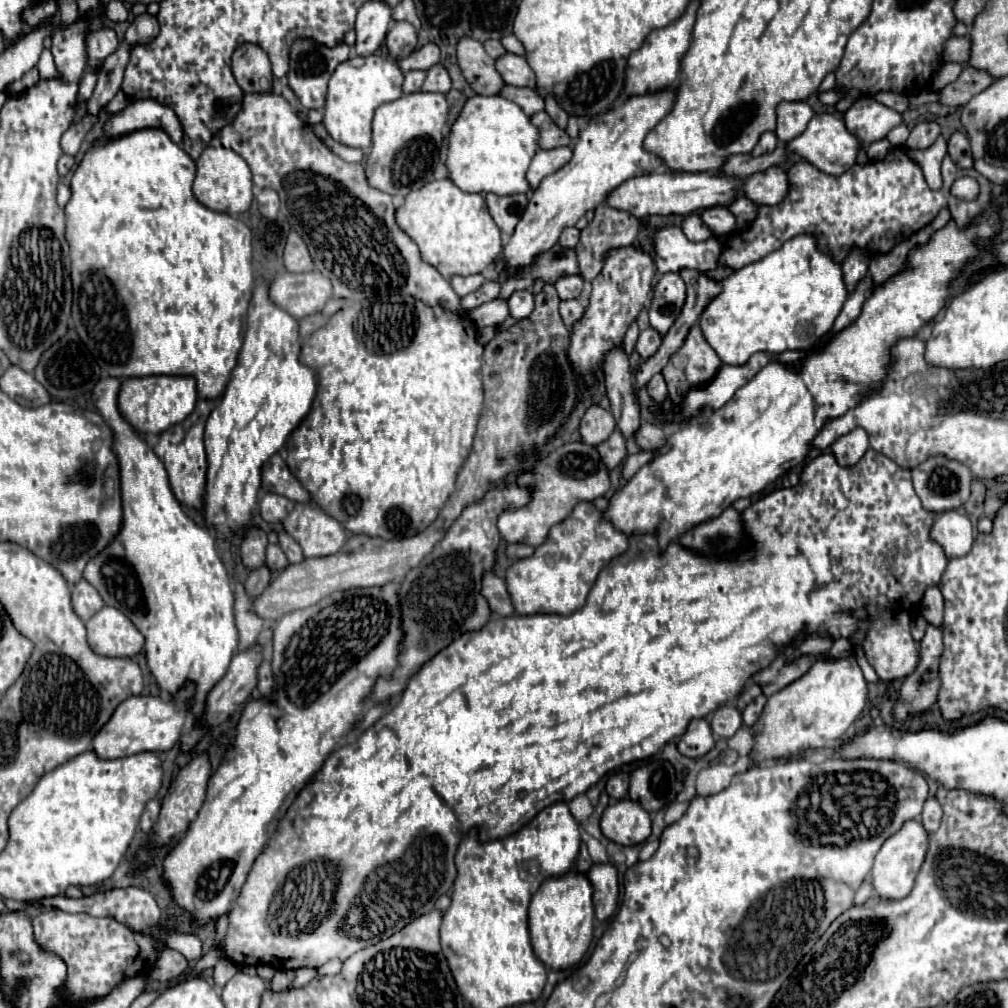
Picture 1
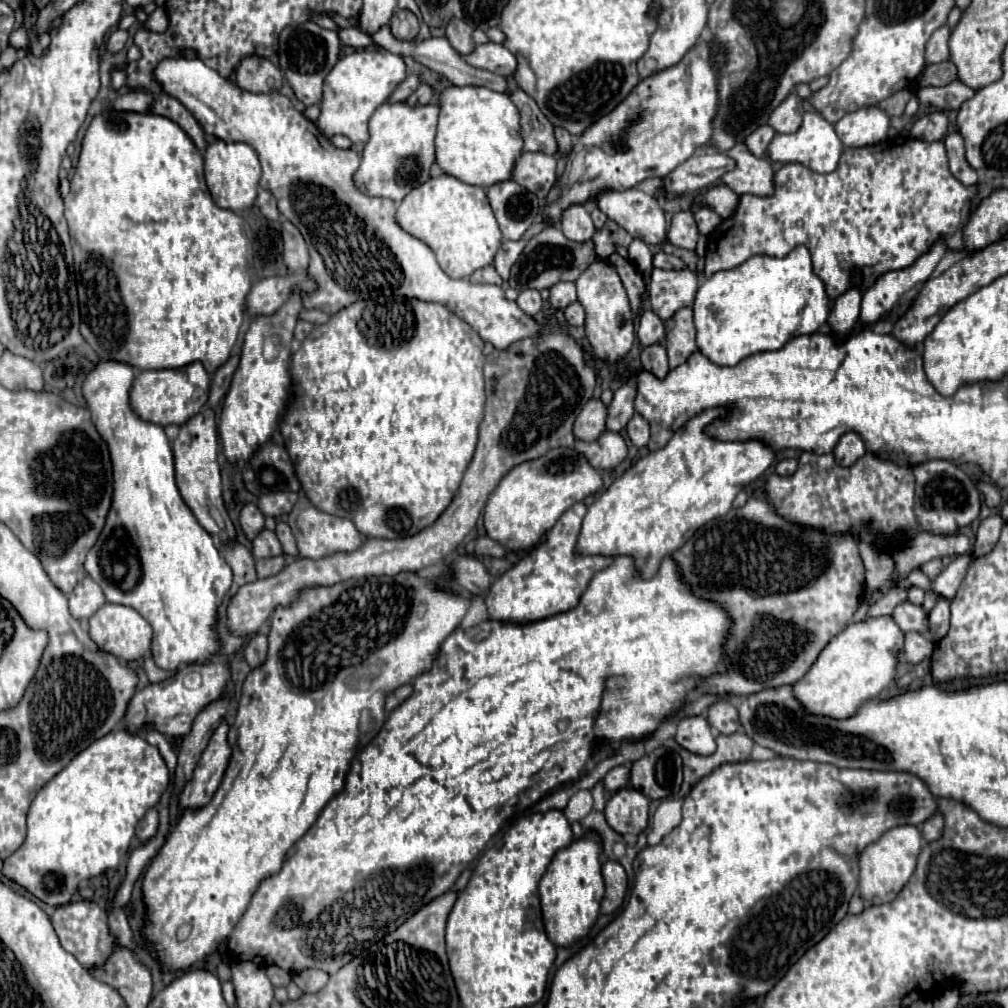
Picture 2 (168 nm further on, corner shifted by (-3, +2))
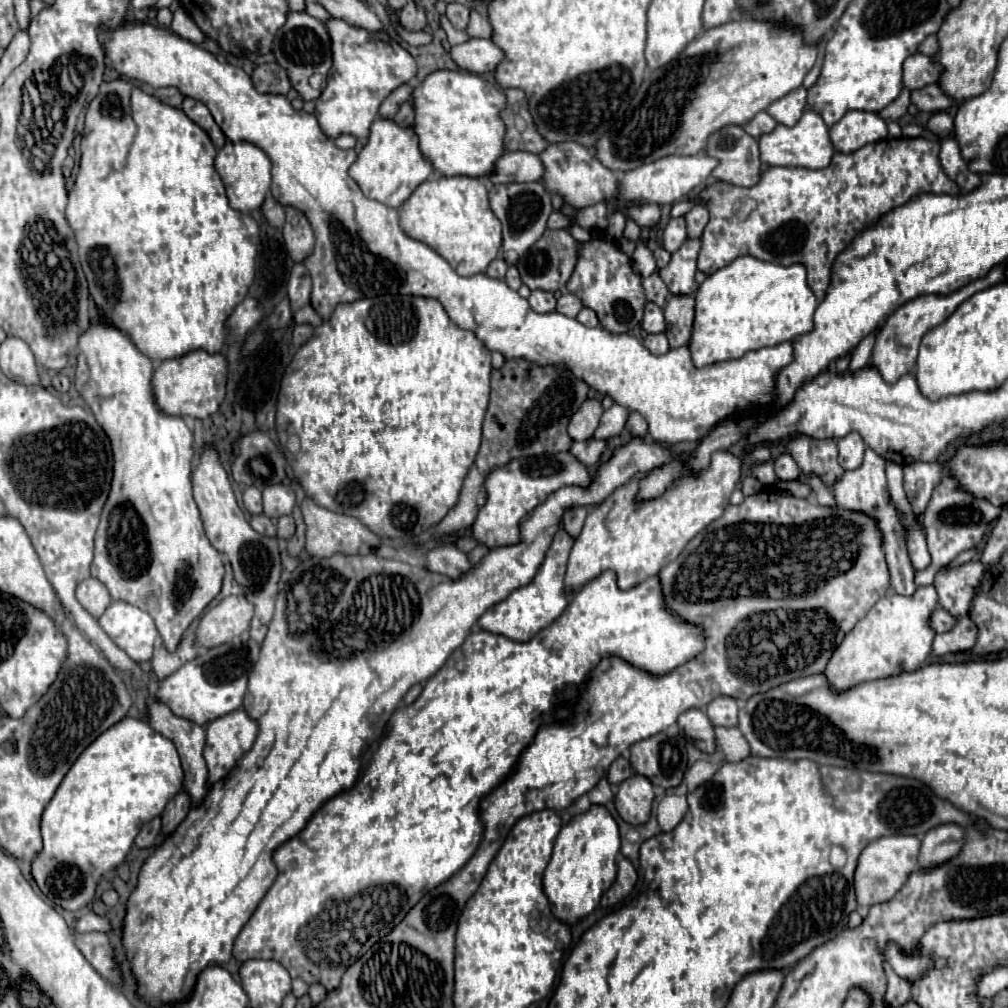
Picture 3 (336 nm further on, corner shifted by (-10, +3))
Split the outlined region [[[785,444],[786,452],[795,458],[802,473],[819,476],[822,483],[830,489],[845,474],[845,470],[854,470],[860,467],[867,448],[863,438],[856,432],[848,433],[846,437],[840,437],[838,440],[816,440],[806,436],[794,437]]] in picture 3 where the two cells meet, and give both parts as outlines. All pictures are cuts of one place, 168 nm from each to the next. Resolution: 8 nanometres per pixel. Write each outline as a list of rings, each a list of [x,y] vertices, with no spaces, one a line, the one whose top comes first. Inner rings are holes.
[[[851,432],[846,437],[836,440],[838,447],[839,465],[846,470],[854,470],[860,467],[866,451],[866,443],[859,433]]]
[[[800,436],[785,442],[786,452],[795,458],[804,474],[819,476],[828,488],[834,487],[845,470],[838,462],[836,440],[816,440]]]

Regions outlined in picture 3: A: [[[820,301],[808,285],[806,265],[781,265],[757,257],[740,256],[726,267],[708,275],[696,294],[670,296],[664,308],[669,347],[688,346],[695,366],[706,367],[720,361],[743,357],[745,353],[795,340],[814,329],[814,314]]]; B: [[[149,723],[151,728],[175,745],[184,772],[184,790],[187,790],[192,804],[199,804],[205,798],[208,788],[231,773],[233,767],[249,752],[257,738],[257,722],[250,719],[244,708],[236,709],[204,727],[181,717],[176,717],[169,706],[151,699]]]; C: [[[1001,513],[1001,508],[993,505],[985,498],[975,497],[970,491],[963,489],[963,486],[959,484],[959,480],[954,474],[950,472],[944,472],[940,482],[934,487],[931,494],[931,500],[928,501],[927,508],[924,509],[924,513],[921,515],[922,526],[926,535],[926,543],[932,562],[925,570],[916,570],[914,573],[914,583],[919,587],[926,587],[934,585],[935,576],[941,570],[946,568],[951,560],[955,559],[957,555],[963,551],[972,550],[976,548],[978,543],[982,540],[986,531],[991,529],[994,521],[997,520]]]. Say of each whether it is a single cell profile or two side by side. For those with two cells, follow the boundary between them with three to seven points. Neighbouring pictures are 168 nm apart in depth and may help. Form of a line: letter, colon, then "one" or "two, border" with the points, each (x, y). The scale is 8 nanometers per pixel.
A: two, border (696, 294), (693, 298), (694, 319), (688, 345)
B: two, border (205, 727), (205, 741), (202, 754), (207, 770), (205, 781), (207, 788)
C: one

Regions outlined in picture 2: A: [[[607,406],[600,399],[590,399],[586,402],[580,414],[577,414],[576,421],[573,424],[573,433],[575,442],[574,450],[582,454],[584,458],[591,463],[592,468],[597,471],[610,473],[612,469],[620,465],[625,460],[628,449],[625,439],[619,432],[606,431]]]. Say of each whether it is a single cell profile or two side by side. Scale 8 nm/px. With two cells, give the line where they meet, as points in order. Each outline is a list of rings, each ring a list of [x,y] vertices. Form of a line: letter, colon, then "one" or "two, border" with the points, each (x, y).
A: two, border (605, 431), (592, 441), (575, 439)

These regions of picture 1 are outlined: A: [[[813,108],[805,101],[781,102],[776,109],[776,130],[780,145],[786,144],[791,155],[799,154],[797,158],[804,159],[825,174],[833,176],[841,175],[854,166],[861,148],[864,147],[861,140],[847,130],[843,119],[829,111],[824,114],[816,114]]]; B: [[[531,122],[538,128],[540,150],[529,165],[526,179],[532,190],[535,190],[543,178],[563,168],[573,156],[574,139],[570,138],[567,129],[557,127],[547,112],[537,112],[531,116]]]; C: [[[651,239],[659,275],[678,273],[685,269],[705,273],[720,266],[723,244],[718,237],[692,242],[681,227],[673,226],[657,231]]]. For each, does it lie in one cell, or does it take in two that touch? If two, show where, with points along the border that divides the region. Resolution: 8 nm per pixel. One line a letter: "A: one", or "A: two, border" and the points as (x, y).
A: two, border (815, 113), (800, 134), (786, 145)
B: two, border (571, 146), (555, 147), (540, 149)
C: one

